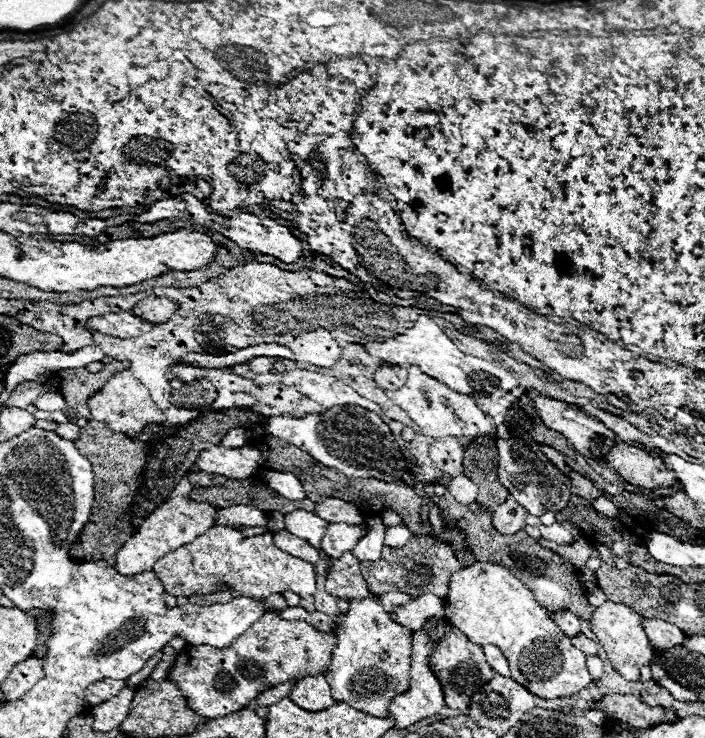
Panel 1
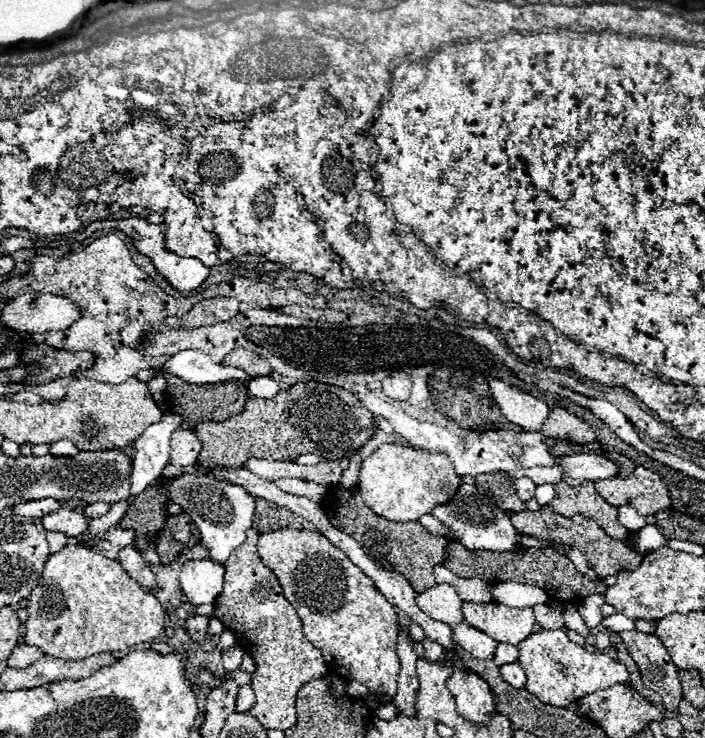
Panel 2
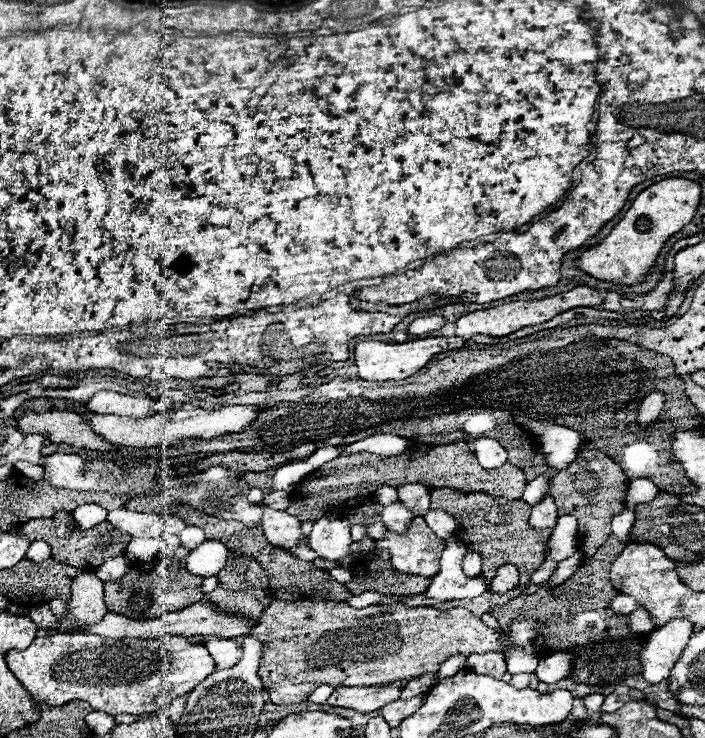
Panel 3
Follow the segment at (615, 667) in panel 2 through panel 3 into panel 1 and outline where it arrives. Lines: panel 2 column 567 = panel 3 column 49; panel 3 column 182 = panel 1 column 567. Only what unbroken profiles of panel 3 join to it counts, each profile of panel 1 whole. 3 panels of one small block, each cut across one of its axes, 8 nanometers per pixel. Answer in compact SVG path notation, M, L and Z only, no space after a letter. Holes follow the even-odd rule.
M476 562L454 572L444 608L448 622L458 626L472 642L498 646L510 662L512 678L528 686L536 696L546 700L562 698L580 692L592 682L586 668L586 654L570 644L570 638L548 618L548 610L504 566Z

